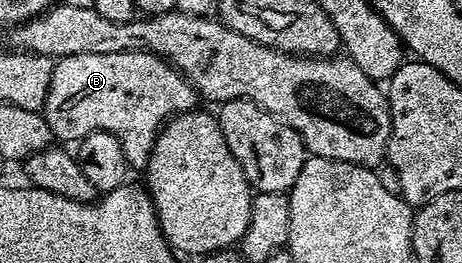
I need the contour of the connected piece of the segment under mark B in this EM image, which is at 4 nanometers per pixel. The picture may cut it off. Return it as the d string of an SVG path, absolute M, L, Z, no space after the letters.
M123 51L122 53L82 53L65 55L55 60L50 89L42 114L46 125L50 125L53 136L65 144L75 144L95 131L109 131L122 145L129 168L147 168L148 158L156 144L161 127L173 115L193 110L197 106L198 96L192 84L166 59L152 55L149 51Z

